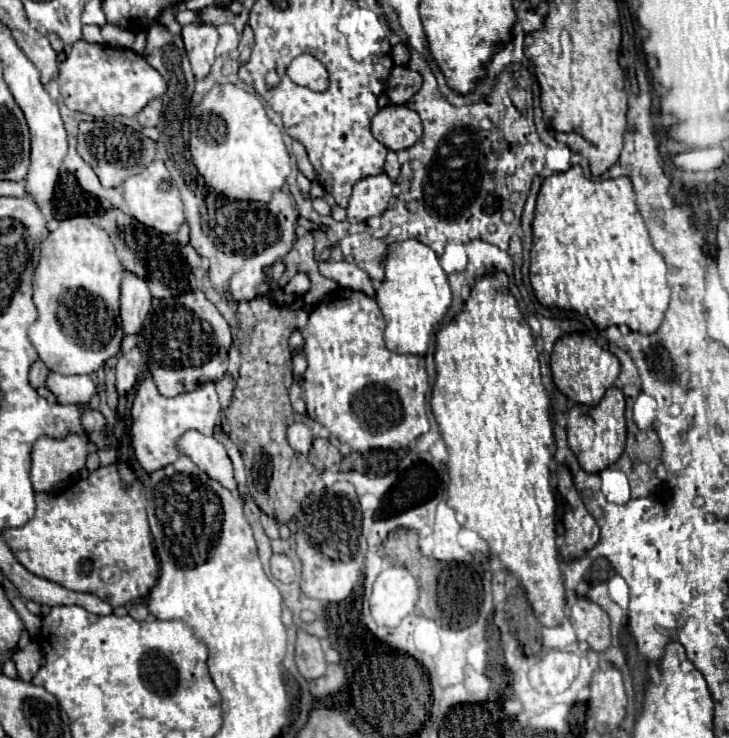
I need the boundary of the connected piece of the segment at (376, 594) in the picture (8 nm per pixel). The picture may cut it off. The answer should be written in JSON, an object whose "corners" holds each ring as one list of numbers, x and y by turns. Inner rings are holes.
{"corners":[[389,567,373,585,373,595,369,599,371,617,377,621,377,625,395,627,403,617,415,611,417,599,417,579,405,567]]}

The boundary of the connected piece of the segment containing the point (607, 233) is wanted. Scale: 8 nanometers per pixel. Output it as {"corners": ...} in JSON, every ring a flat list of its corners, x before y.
{"corners":[[575,165,569,171,551,175,543,181,533,219,531,249,531,287,539,303,587,313,599,329,627,325,631,331,653,333,669,307,665,273,665,261,653,249,643,217,637,211,635,189,629,177,591,181,583,175,581,167]]}

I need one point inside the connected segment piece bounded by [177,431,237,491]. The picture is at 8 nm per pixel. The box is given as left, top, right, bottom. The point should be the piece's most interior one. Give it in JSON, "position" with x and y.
{"position":[209,455]}

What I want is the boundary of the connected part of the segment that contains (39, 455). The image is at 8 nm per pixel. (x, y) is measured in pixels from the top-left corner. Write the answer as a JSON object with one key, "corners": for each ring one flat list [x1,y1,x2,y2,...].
{"corners":[[69,433,63,439,41,437,31,453,31,483,35,491,49,491,85,469,89,443,85,435]]}

